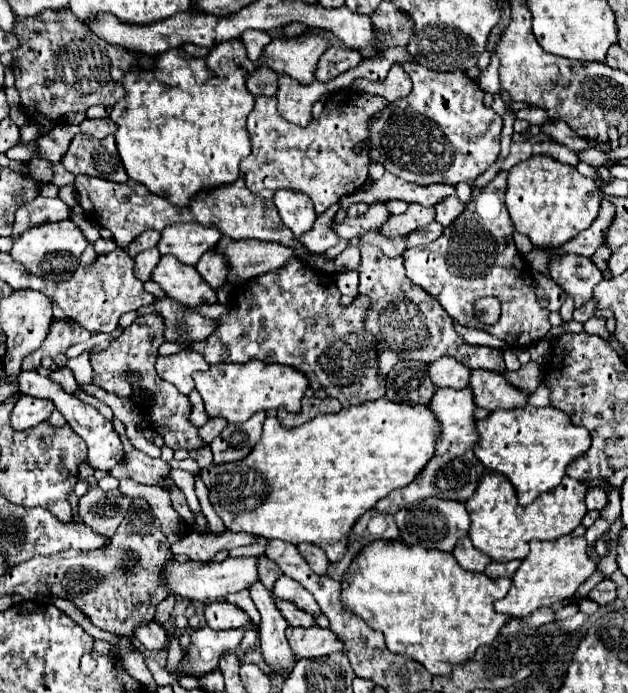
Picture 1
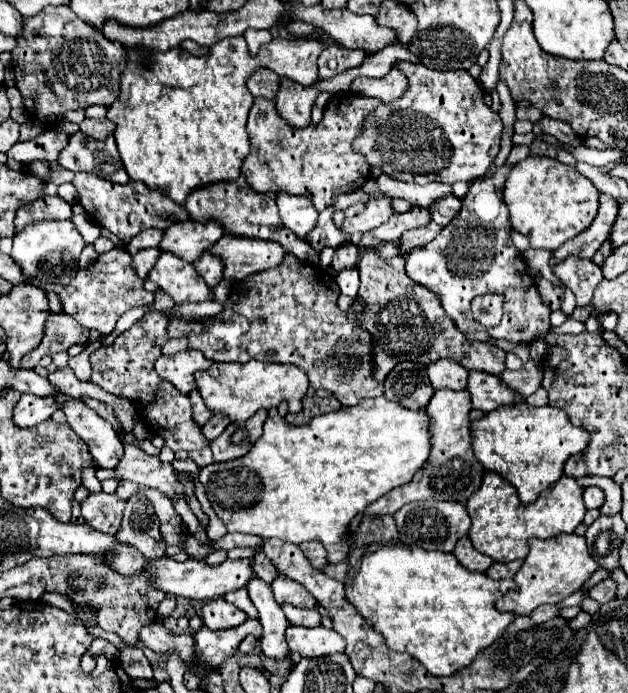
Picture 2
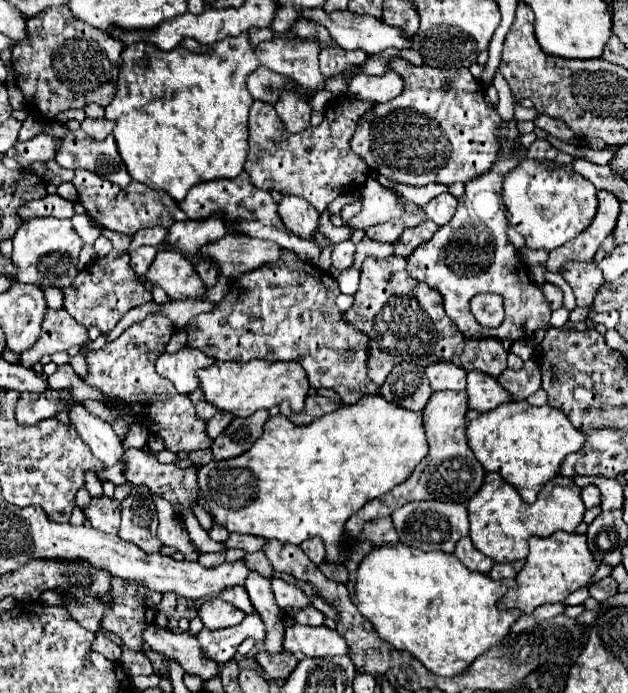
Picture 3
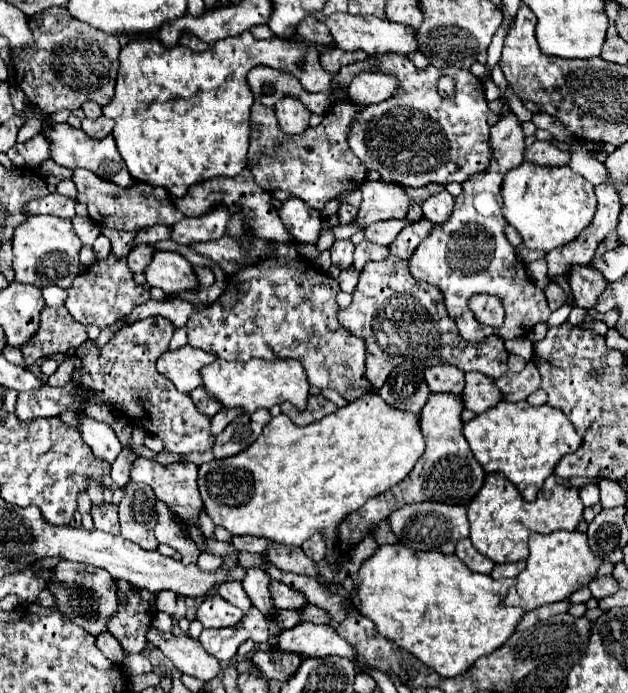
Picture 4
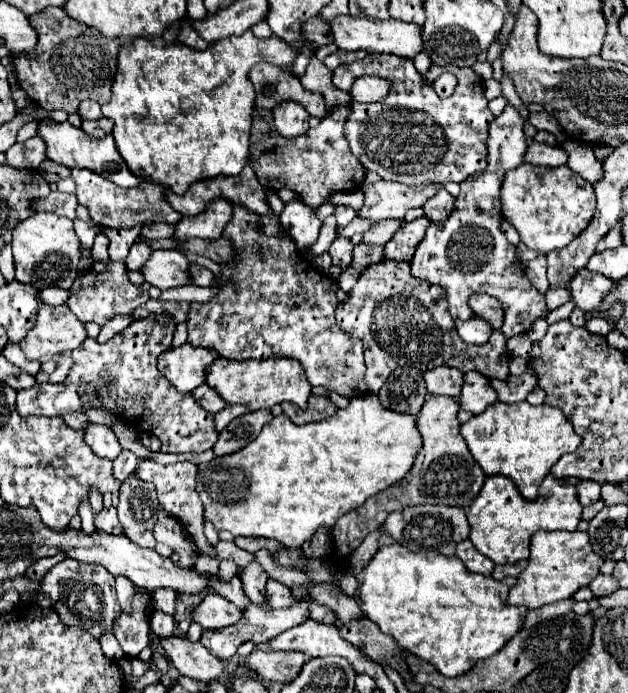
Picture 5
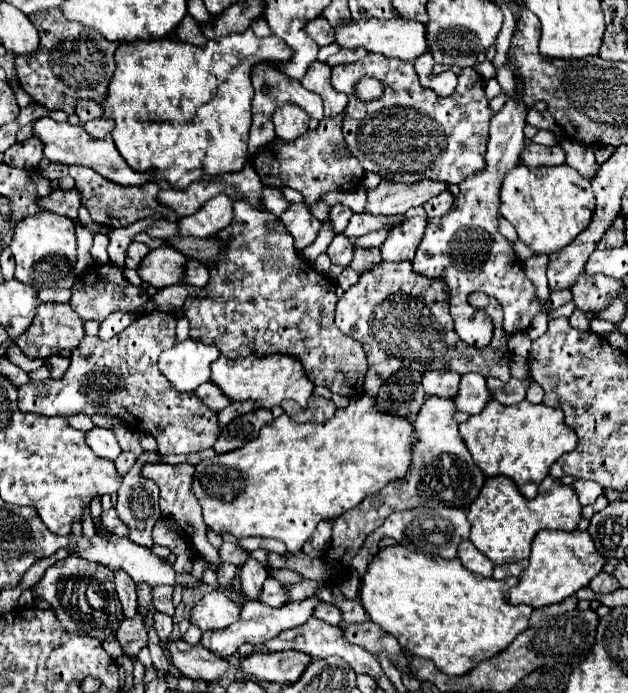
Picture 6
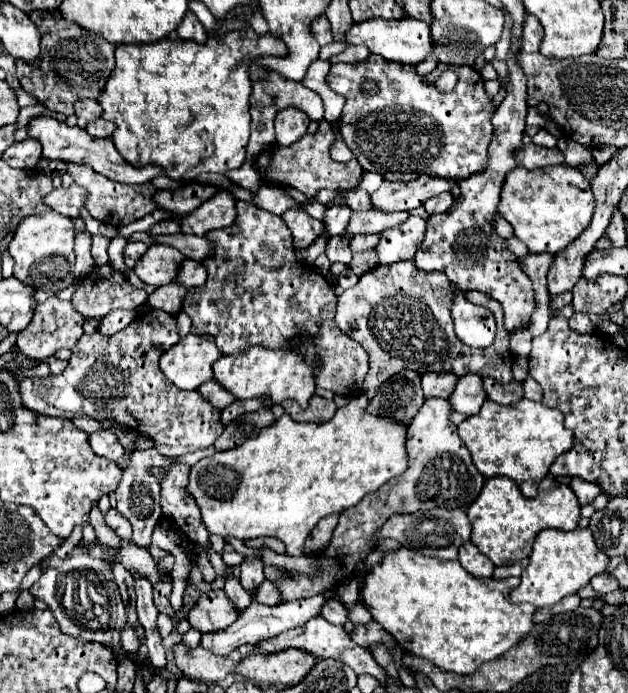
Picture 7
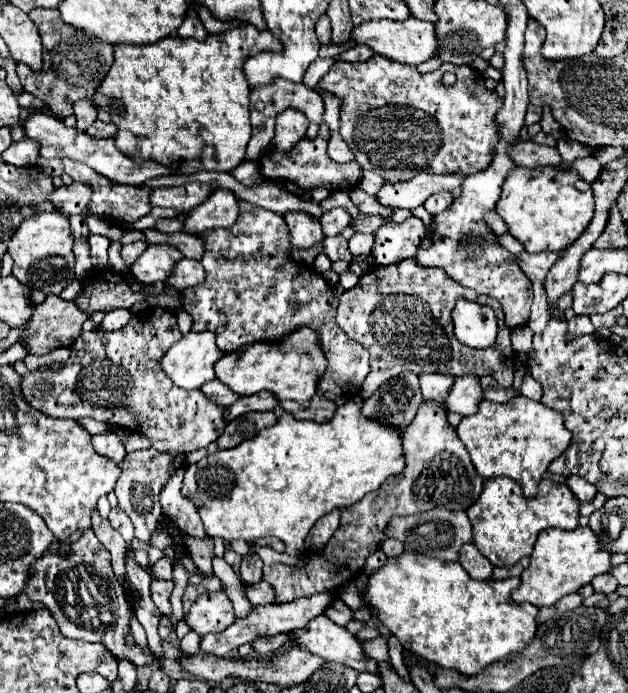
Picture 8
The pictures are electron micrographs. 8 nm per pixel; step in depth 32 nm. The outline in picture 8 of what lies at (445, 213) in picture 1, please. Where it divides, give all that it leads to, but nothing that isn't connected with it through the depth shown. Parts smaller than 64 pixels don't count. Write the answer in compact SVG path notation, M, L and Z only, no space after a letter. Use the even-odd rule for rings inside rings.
M438 192L434 196L430 196L426 202L424 202L424 208L430 212L430 214L438 214L438 212L444 212L450 204L452 204L452 194L450 192Z

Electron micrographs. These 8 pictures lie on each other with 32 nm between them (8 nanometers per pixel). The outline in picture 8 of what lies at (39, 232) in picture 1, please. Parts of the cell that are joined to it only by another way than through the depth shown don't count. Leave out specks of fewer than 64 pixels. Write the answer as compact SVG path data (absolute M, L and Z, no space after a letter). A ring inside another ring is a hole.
M44 212L22 220L14 232L8 254L14 260L12 274L26 286L42 290L44 294L60 294L74 280L74 238L70 234L70 222L58 212Z

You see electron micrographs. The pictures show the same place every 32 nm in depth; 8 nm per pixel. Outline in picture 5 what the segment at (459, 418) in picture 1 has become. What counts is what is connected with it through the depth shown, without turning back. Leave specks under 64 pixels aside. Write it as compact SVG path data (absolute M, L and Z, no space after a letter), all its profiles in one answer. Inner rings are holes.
M430 394L426 398L426 404L422 406L422 412L416 418L424 446L422 446L418 460L414 462L414 466L410 470L408 480L398 482L398 484L386 488L386 492L380 492L378 496L366 500L366 504L362 504L362 508L348 512L334 526L334 534L332 534L334 552L336 552L336 556L340 556L340 564L344 564L346 558L366 538L366 534L374 528L380 528L382 522L386 520L386 516L394 510L402 510L402 508L414 506L414 504L428 504L428 502L438 504L440 500L446 506L464 506L466 508L478 496L478 492L486 480L486 474L482 472L478 462L472 458L468 444L464 442L464 438L460 434L458 412L460 412L460 404L452 396Z

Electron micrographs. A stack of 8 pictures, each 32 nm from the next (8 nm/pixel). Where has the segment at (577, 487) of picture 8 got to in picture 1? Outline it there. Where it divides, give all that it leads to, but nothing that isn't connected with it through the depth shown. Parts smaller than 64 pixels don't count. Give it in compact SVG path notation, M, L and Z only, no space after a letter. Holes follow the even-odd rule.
M590 488L590 492L586 494L586 506L588 510L602 510L608 506L608 496L602 488Z

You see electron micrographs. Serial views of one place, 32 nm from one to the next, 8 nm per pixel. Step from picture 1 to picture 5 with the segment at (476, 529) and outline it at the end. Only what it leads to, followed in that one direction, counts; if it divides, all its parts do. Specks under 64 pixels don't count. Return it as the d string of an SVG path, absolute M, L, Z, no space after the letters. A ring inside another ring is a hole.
M502 474L488 476L480 494L470 504L468 522L470 522L470 542L496 564L508 564L528 558L530 536L538 530L576 530L582 520L582 504L578 492L566 480L548 476L538 492L538 498L528 502L520 496L516 486Z

